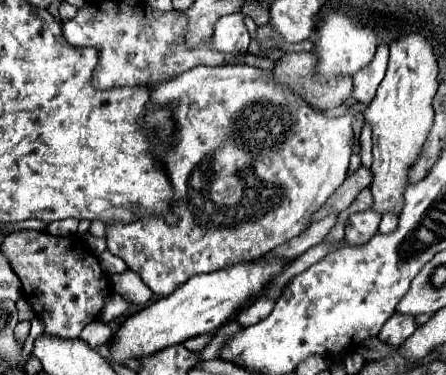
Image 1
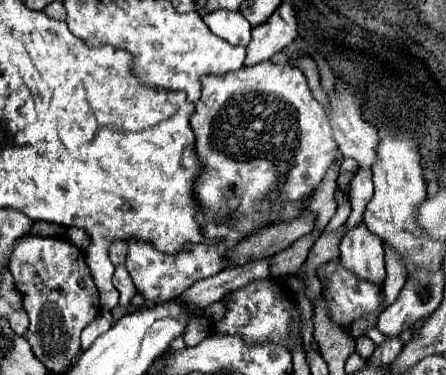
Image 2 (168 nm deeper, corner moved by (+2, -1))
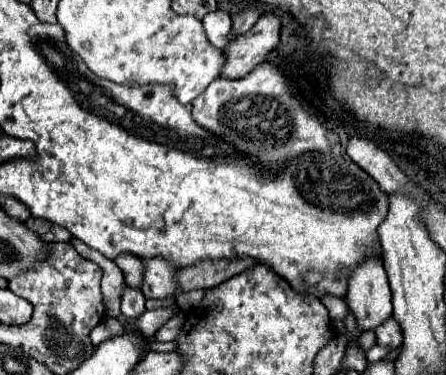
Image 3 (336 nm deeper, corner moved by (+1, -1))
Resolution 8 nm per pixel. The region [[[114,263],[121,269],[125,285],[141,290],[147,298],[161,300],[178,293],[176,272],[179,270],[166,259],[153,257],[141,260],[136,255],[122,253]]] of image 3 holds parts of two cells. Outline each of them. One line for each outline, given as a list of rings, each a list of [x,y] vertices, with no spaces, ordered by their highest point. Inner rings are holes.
[[[122,253],[117,259],[114,259],[114,263],[121,269],[124,275],[125,285],[141,290],[145,272],[143,260],[136,257],[136,255]]]
[[[153,257],[144,259],[145,272],[141,291],[147,298],[165,299],[178,293],[176,272],[166,259]]]

